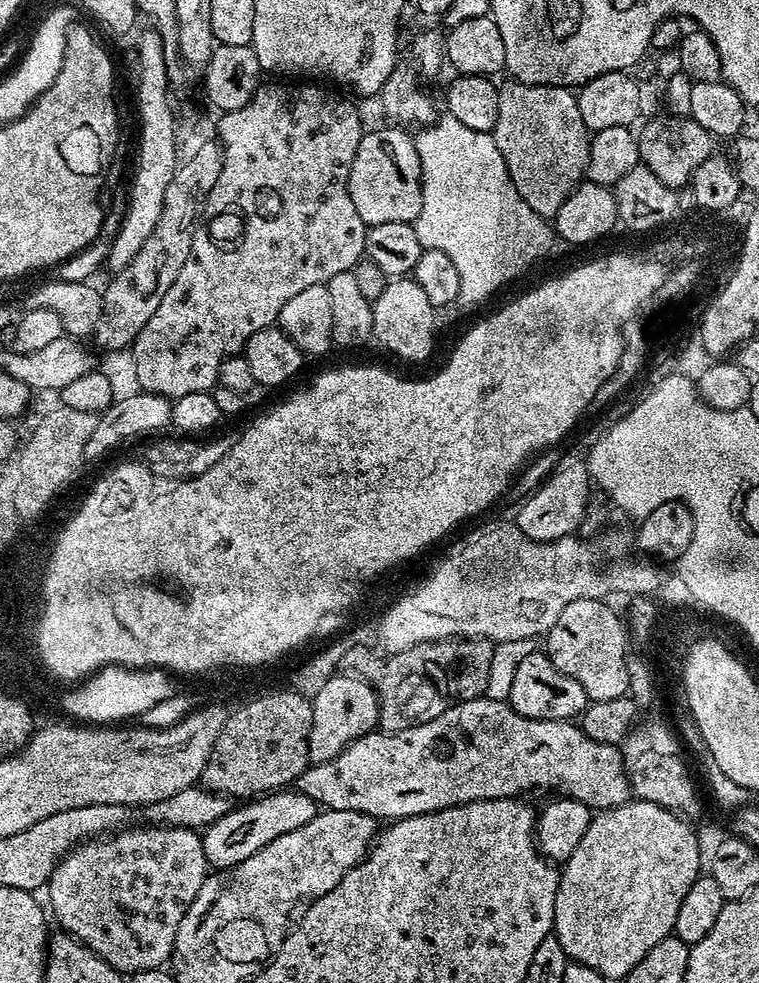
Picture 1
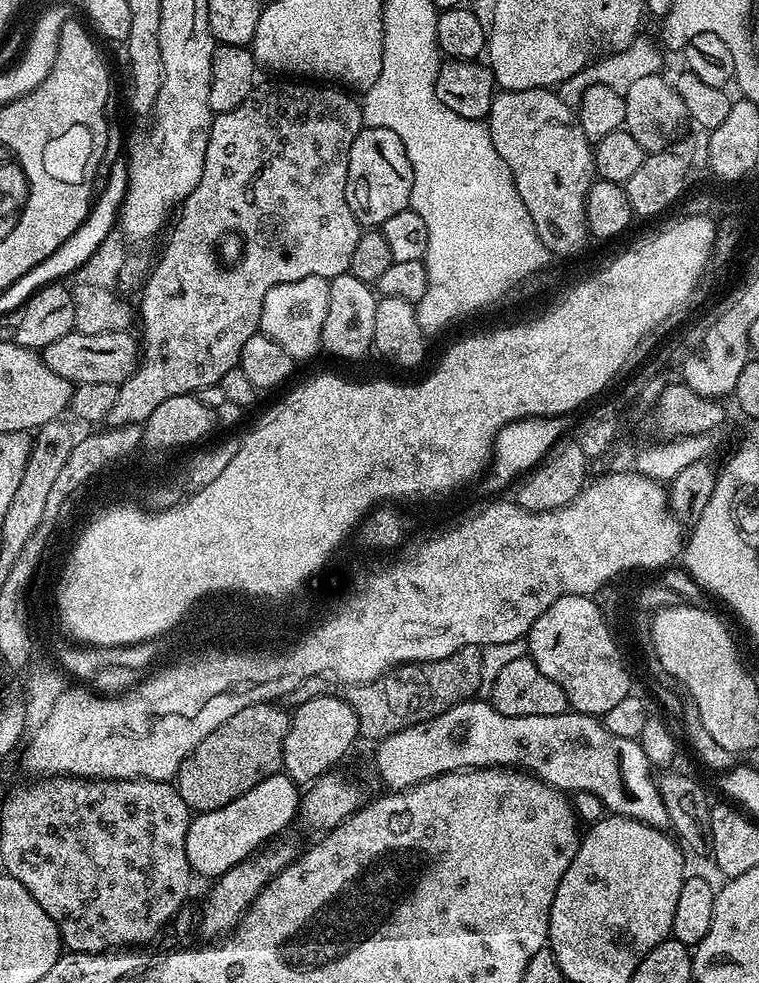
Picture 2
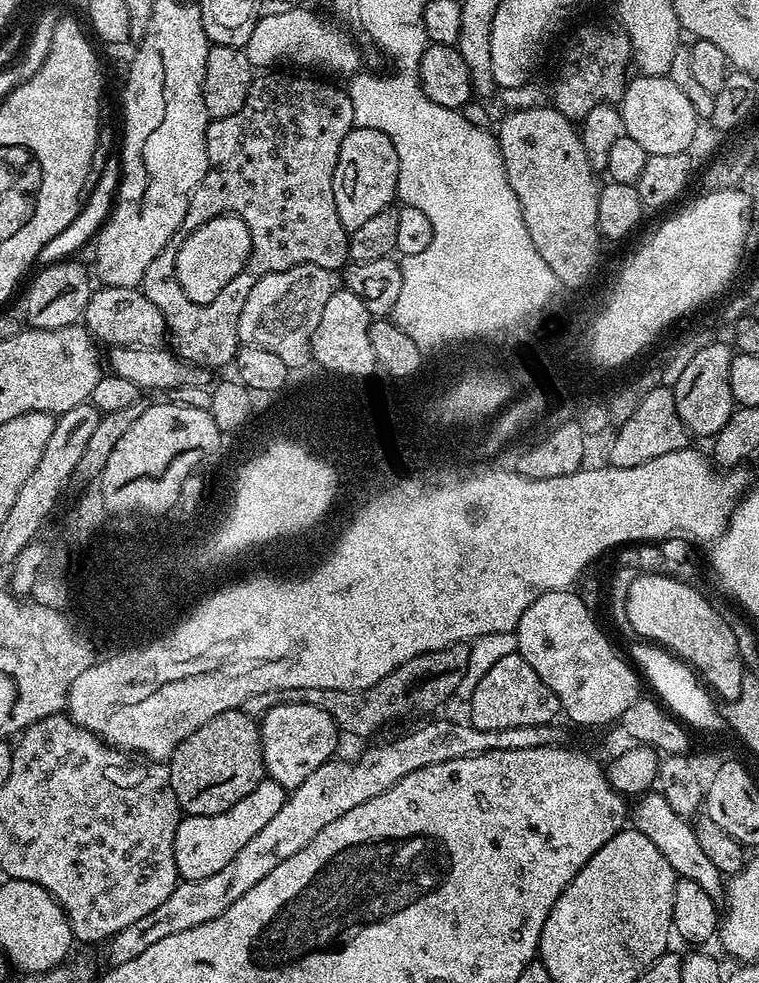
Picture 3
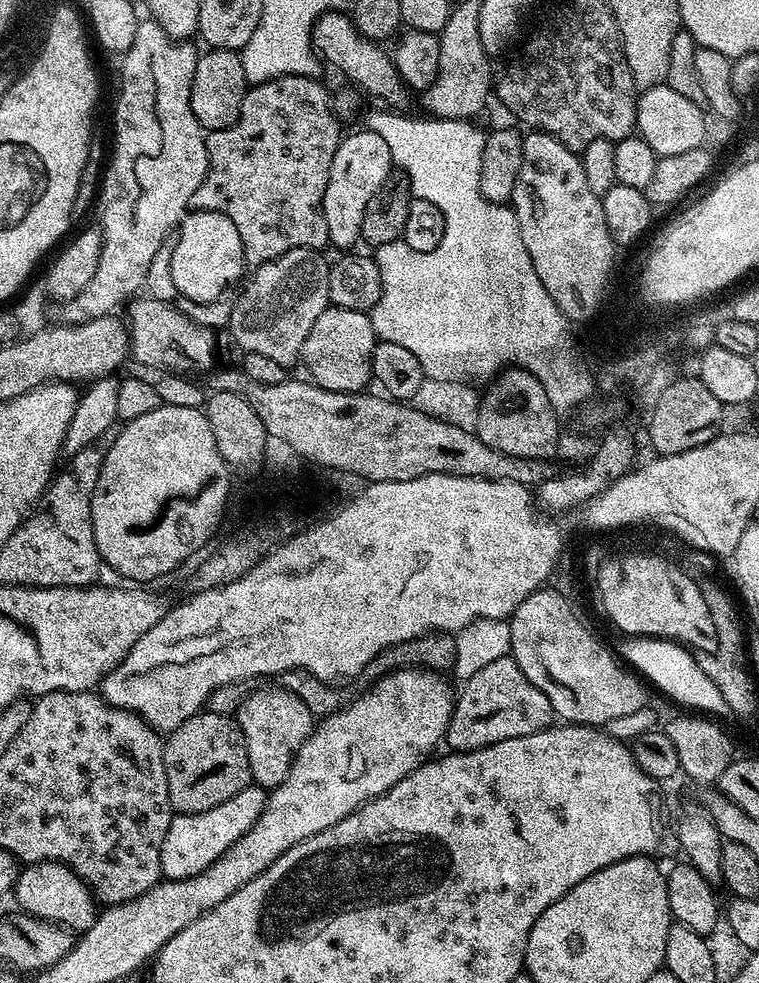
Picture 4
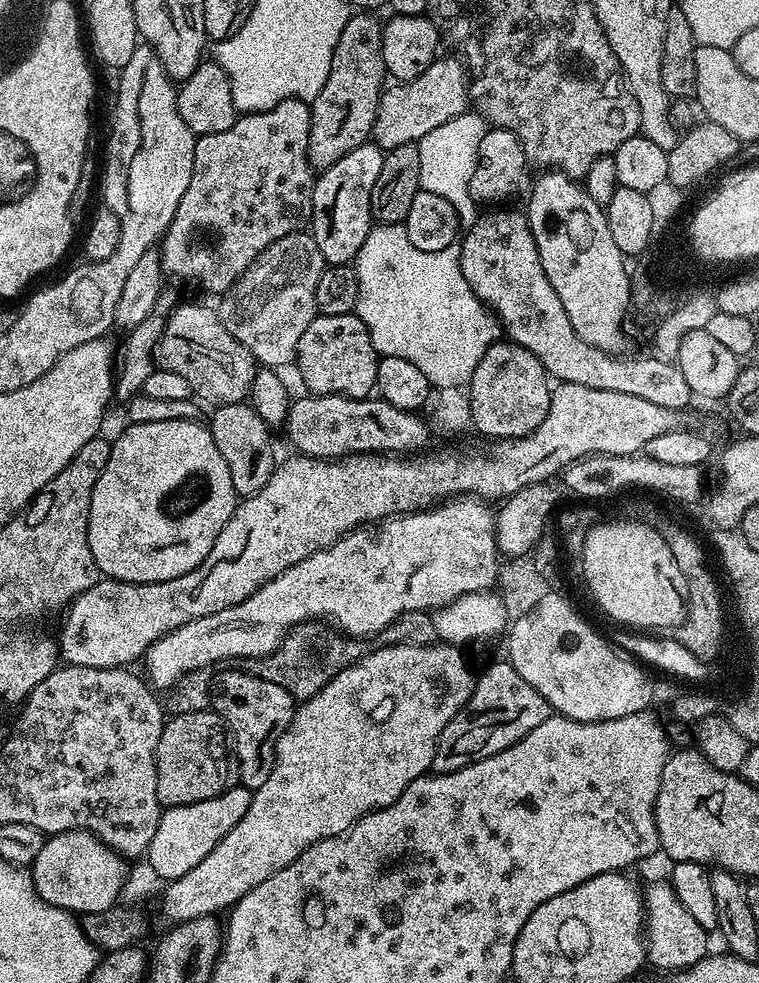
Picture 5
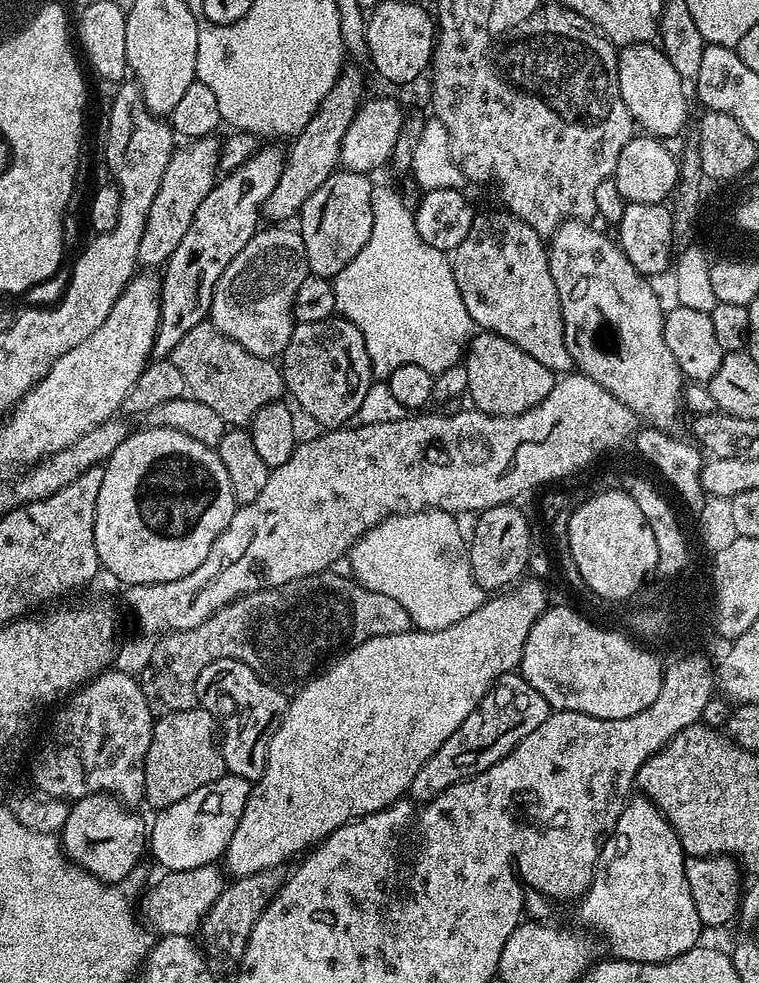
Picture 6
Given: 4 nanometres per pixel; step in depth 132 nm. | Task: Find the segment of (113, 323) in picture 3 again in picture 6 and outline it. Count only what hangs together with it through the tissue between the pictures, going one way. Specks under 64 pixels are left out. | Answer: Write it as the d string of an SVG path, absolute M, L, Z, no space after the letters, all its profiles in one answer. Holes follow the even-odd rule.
M211 322L194 326L194 330L187 332L182 342L174 346L170 358L174 366L178 366L182 378L186 378L187 395L198 402L206 402L206 406L222 414L228 426L247 425L258 409L280 400L286 392L284 374L275 359L250 354L250 350L238 346Z

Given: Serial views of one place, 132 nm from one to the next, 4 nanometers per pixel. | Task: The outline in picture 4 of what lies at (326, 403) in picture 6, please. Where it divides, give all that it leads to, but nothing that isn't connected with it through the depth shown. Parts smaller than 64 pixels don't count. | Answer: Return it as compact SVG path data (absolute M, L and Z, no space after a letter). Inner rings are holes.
M330 306L322 310L322 314L318 314L318 322L314 322L310 334L306 334L306 342L300 351L302 364L308 367L307 375L311 382L326 391L363 393L372 380L372 352L377 343L378 337L369 313Z

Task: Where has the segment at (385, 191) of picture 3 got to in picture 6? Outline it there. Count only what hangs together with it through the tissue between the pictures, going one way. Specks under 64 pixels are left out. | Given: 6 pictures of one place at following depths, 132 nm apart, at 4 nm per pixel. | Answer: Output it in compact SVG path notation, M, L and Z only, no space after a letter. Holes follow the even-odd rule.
M337 170L302 205L298 215L298 231L306 246L308 270L311 275L329 278L337 276L342 266L349 264L354 254L358 254L358 250L366 246L366 238L370 238L370 226L374 226L374 210L372 209L374 185L368 180L371 179L362 172Z

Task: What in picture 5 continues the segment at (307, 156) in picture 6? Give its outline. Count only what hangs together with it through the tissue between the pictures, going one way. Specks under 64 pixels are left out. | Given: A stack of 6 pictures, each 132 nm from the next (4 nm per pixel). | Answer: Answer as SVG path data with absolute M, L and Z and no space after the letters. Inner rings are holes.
M356 12L347 20L338 38L338 45L334 48L326 85L310 102L311 124L307 154L308 161L317 171L328 169L350 150L367 143L371 137L387 77L385 59L382 58L383 23L372 16L375 15Z

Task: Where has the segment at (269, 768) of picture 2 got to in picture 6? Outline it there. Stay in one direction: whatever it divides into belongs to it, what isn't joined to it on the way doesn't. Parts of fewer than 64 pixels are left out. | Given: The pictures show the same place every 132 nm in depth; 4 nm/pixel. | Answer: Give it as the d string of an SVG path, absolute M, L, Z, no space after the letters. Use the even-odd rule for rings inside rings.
M197 706L190 710L178 710L159 717L153 723L150 750L146 750L144 767L144 800L152 810L182 802L182 798L214 782L225 772L218 725L206 709Z

